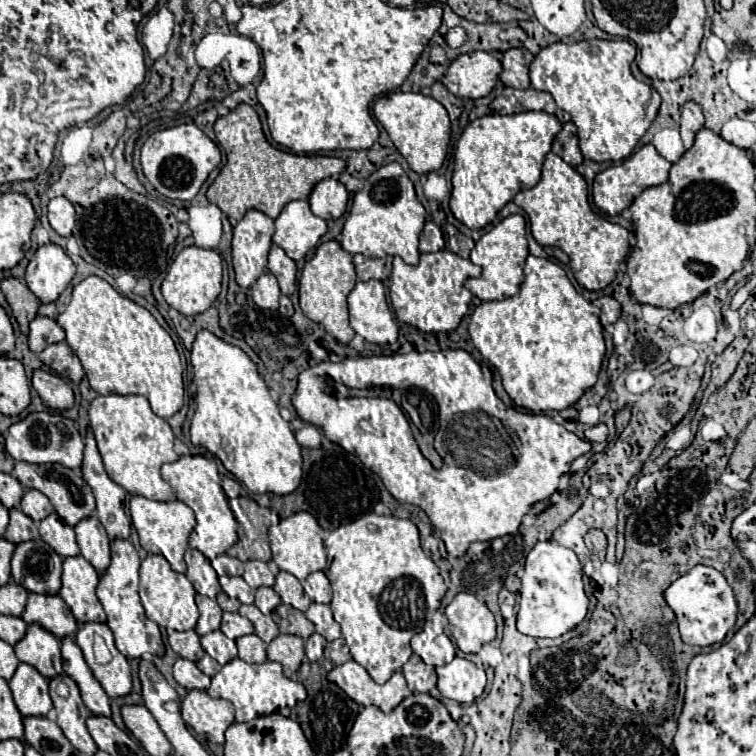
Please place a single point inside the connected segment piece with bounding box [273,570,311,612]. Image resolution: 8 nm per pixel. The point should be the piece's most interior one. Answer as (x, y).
(287, 586)

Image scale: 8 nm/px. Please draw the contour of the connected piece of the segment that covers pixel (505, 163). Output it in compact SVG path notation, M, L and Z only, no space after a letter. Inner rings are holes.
M519 112L511 116L487 114L473 120L461 134L453 158L451 212L467 228L479 230L491 224L497 212L525 188L533 188L541 178L545 154L561 130L561 122L547 112Z

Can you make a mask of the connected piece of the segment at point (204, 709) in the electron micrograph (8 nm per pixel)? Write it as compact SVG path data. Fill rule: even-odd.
M189 690L181 702L181 712L187 726L217 744L225 742L225 730L235 720L235 710L229 700L211 698L203 690Z

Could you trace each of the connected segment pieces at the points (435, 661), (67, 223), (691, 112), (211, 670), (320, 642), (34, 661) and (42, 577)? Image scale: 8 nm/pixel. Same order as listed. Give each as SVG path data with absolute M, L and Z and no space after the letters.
M423 630L411 638L411 648L417 656L423 658L425 664L441 666L449 664L455 658L455 646L445 634L435 636L431 630Z
M57 196L49 202L49 224L59 236L71 236L75 226L75 210L71 202L63 196Z
M687 102L681 110L681 140L685 144L685 148L693 146L695 134L703 128L703 112L701 106L697 102Z
M207 654L197 662L197 666L199 666L199 670L205 672L207 676L215 676L215 674L221 670L221 664L219 664L217 660L213 660L211 656L207 656Z
M311 634L309 640L305 642L305 654L311 662L323 658L323 650L327 646L327 640L321 636L321 634Z
M33 624L33 628L27 628L25 638L15 644L15 654L19 662L31 664L47 680L63 674L59 640L55 636L49 636L49 632L41 632L37 624Z
M41 538L17 544L11 560L13 582L31 594L59 594L61 562Z

